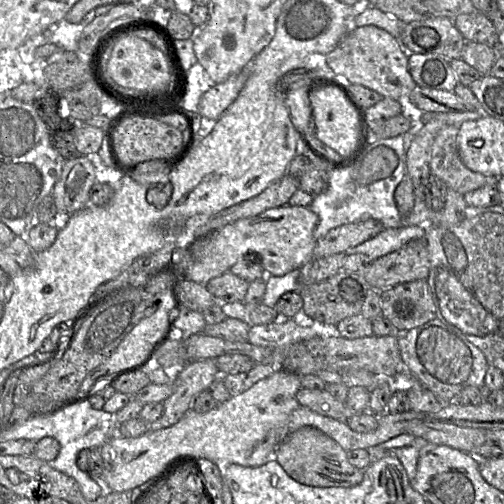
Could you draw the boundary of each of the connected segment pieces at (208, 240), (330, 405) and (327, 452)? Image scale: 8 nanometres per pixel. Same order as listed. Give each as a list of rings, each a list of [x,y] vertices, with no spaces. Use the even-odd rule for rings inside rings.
[[[282,205],[267,209],[255,216],[241,218],[205,236],[194,240],[188,247],[175,248],[171,260],[181,271],[181,277],[200,284],[206,284],[211,278],[228,271],[241,257],[252,258],[254,254],[262,265],[266,275],[282,276],[293,269],[299,269],[313,258],[316,244],[314,228],[318,216],[308,206]]]
[[[301,388],[295,397],[301,406],[321,415],[344,422],[351,417],[345,403],[337,400],[327,390]]]
[[[306,426],[288,435],[276,448],[276,460],[284,471],[296,482],[313,487],[353,487],[365,477],[365,469],[353,466],[347,458],[347,452],[332,438],[317,428]]]

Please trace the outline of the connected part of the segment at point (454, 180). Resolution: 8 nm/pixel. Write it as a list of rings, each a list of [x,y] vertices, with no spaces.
[[[448,125],[437,134],[431,149],[430,173],[461,194],[485,185],[495,185],[499,177],[468,169],[457,147],[458,125]]]

